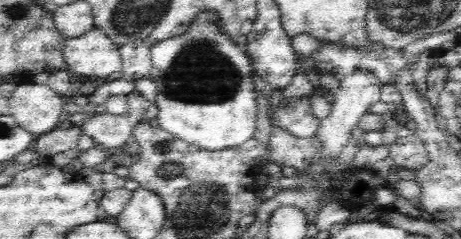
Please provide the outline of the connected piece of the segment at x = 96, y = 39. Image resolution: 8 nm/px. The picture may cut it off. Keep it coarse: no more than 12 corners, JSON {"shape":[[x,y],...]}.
{"shape":[[97,28],[66,38],[73,72],[107,78],[122,68],[120,46]]}

